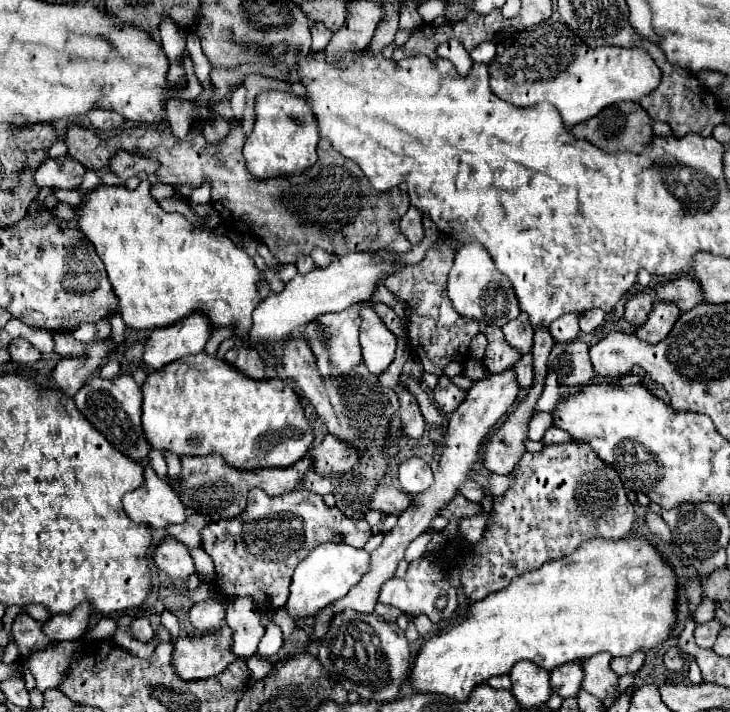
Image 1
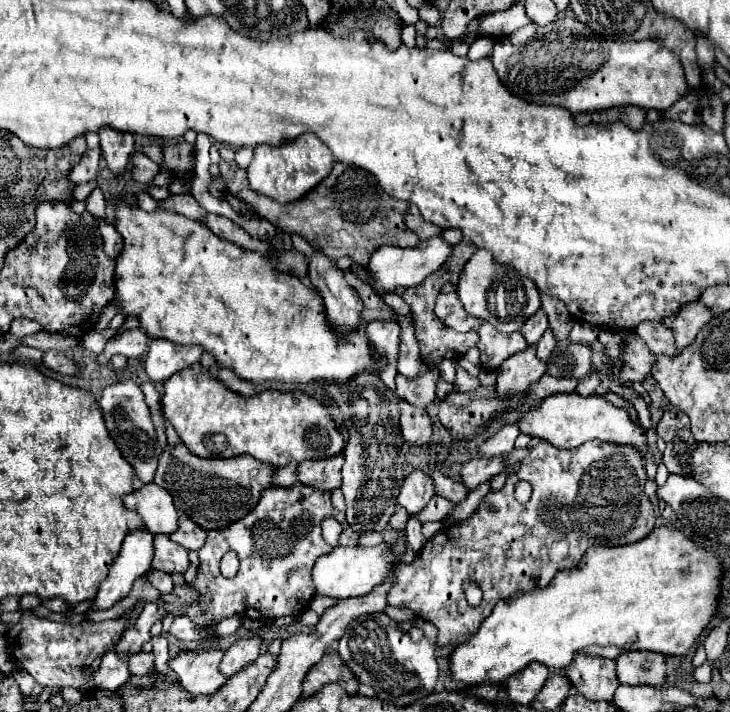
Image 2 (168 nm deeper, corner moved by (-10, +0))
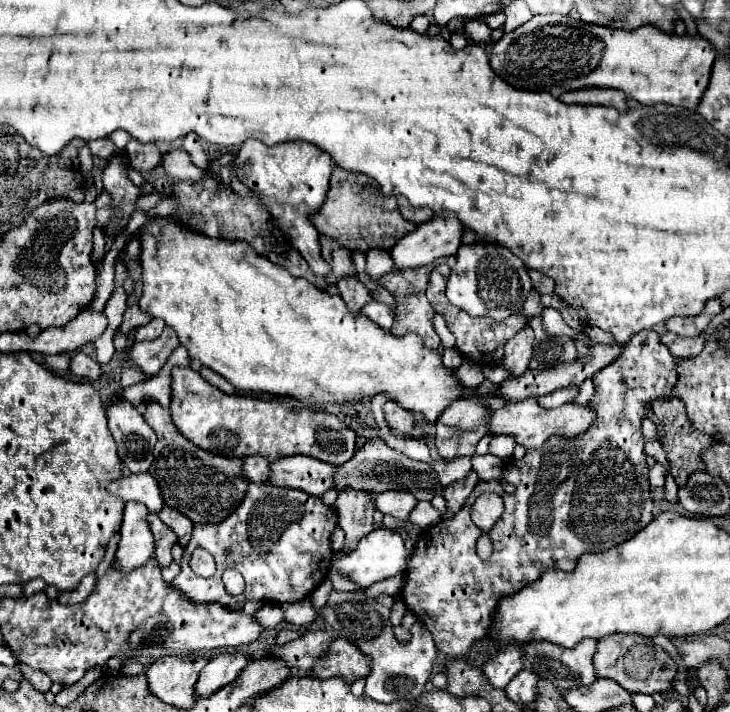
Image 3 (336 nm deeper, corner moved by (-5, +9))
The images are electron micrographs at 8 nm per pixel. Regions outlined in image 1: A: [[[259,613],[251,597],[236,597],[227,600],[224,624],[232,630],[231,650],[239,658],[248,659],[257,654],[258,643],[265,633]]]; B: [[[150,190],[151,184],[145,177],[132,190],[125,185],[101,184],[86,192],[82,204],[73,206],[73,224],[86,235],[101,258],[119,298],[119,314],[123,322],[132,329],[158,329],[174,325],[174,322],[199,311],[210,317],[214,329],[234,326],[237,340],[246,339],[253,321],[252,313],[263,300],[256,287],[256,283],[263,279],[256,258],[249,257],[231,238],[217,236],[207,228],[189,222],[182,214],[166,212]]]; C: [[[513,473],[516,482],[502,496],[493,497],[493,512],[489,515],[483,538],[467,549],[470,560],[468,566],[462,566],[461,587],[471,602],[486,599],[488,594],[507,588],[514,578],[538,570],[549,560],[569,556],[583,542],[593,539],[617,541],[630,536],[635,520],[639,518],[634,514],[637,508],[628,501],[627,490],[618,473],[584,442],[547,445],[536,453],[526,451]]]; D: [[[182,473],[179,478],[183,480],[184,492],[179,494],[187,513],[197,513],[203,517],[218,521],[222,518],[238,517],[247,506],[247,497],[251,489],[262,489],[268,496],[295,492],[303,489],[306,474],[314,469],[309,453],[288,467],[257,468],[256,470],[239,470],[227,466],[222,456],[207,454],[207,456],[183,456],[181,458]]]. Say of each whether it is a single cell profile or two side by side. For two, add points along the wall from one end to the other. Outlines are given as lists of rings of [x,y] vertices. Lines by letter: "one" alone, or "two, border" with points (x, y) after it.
A: one
B: one
C: one
D: one

